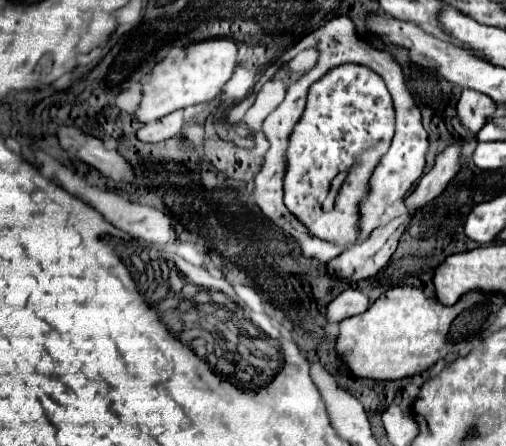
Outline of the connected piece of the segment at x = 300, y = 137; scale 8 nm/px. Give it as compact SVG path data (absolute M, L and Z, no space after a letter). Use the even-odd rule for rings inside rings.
M342 64L330 70L324 78L312 84L308 92L306 110L290 136L290 144L286 150L288 168L286 168L286 178L284 178L286 208L298 220L302 220L302 224L316 238L332 242L332 244L340 244L342 250L354 246L360 236L360 208L358 206L362 198L366 198L370 192L370 184L368 184L370 176L374 168L378 166L380 158L388 152L392 136L394 136L394 104L384 80L376 72L372 72L368 66L360 66L360 64ZM344 170L348 170L348 176L336 196L336 204L332 210L324 210L324 200L332 186L332 180Z

